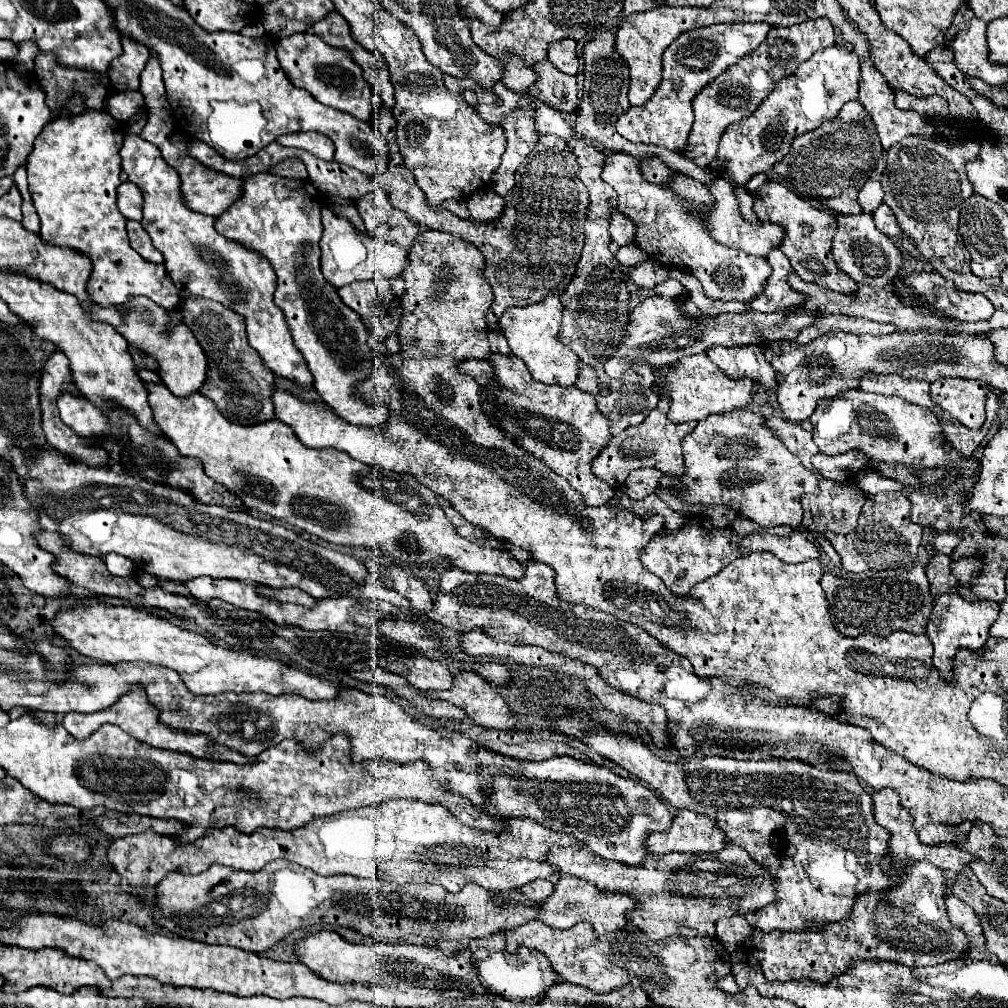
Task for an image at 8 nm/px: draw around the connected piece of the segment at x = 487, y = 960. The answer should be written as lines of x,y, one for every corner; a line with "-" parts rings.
491,934
489,938
479,938
469,942
469,950
479,964
481,970
481,984
493,992
495,996
501,996
511,1002
537,1002
543,1000
547,990
557,984
559,974
551,968
545,954
537,950
529,950
527,946
519,948
519,954
509,954
505,950
505,934

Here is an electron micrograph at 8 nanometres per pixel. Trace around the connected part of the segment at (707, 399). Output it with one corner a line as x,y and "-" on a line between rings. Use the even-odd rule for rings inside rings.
705,354
689,356
685,360
677,360
667,368
663,374
661,384
653,386
659,398
669,398
671,400
671,412
667,418
671,422
699,422
707,418
709,414
719,414
719,412
729,412
735,408
745,408
751,402
751,390
753,384
749,378
727,378
717,364
709,360

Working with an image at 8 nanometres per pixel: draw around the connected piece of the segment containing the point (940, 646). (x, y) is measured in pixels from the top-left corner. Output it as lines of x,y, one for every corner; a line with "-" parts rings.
941,594
935,598
935,606
933,612
929,616
929,624
927,624
927,636
931,638
933,646
935,646
935,666
941,670
941,678
951,680
951,660
957,652
957,648
983,648
985,640
989,638
989,628
991,624
997,620
999,616
999,604
997,602
969,602
957,594

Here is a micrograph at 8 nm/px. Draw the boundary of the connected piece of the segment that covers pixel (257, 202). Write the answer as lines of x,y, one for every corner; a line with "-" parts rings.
267,172
243,176
241,180
241,196
227,212
215,218
215,230
229,240
237,240
243,246
257,250
271,262
277,274
273,302
287,320
293,344
303,354
319,396
351,424
381,428
389,414
385,412
385,406
371,408
353,394
353,384
369,378
369,372
373,370
373,354
367,346
365,324
357,320
357,314
351,308
341,304
337,288
327,288
327,292
325,288
319,288
325,286
325,278
319,270
319,240
323,232
321,192
309,180
287,180

